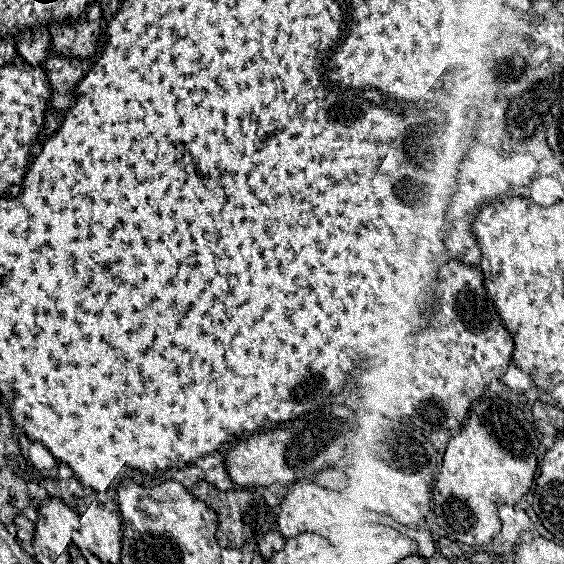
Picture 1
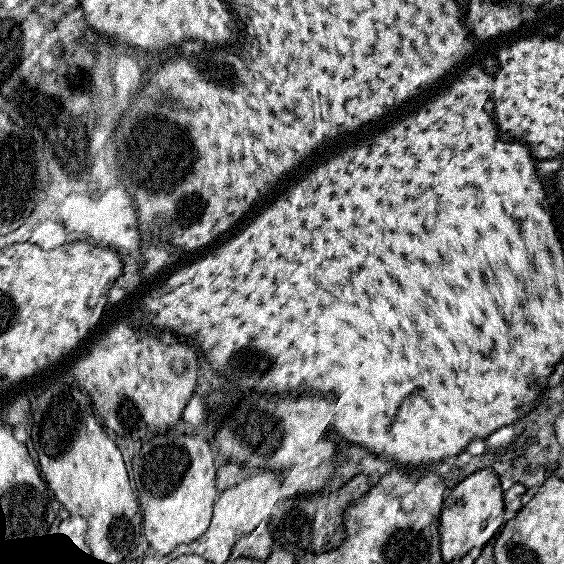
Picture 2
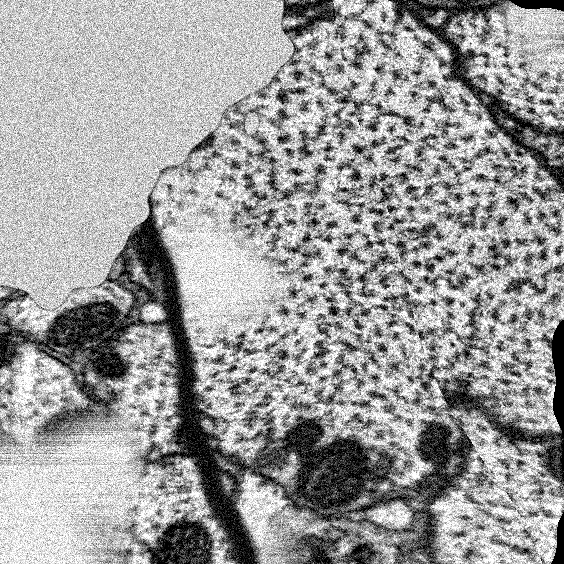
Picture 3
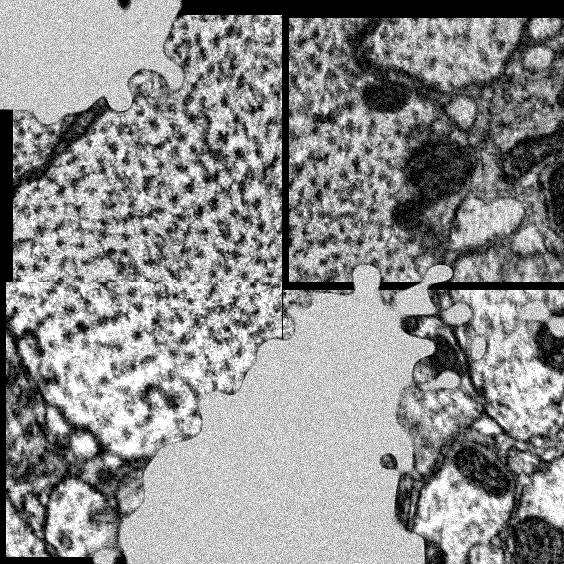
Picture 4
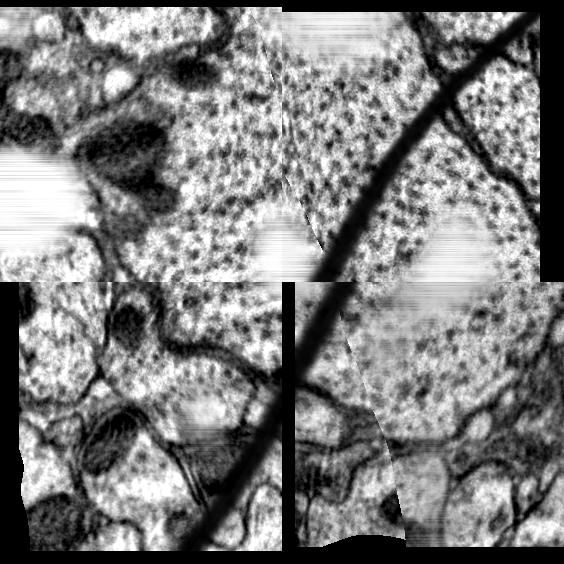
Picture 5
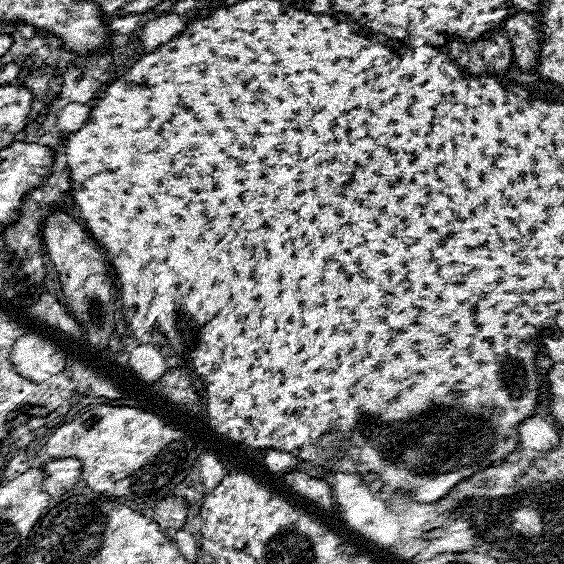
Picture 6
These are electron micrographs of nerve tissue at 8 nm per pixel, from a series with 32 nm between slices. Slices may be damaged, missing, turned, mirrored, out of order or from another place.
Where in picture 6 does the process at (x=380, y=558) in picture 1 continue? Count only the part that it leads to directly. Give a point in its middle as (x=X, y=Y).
(x=36, y=356)

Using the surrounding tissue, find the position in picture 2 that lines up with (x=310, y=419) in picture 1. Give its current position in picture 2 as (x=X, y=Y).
(x=249, y=399)

